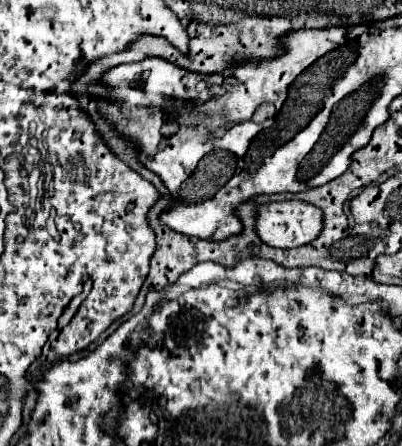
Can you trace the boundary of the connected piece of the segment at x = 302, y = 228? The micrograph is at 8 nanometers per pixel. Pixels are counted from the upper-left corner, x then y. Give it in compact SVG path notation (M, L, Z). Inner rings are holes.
M273 201L257 207L255 223L257 223L257 235L261 235L259 239L263 243L281 249L293 249L311 243L319 235L319 231L323 229L323 211L319 211L319 207L307 201Z

